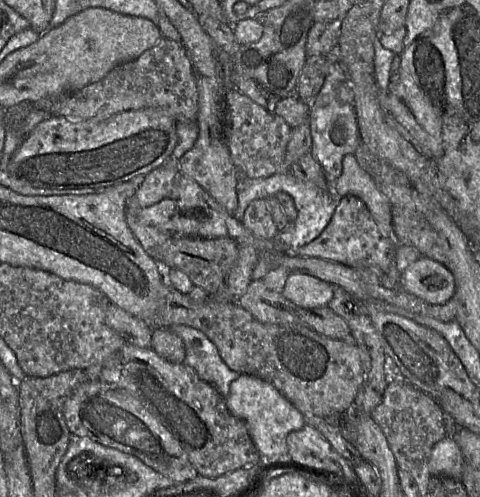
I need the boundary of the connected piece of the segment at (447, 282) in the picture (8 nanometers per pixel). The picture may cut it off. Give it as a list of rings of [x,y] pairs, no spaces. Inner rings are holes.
[[[424,256],[400,274],[400,285],[406,292],[432,305],[445,304],[456,293],[453,273],[443,263]]]

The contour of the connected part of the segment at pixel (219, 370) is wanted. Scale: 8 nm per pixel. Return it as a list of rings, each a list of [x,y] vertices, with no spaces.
[[[185,325],[166,328],[182,339],[185,348],[184,363],[193,368],[201,380],[214,384],[226,398],[231,384],[242,374],[225,364],[216,345],[203,332]]]

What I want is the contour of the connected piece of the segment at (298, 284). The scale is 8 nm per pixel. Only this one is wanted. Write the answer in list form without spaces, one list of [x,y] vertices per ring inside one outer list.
[[[292,272],[284,285],[282,295],[296,309],[327,307],[334,295],[334,286],[316,277]]]

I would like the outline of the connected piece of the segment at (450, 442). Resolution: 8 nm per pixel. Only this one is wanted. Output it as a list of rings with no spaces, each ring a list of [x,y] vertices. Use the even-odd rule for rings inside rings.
[[[445,437],[434,445],[429,459],[432,476],[448,476],[461,480],[463,469],[464,460],[453,438]]]

